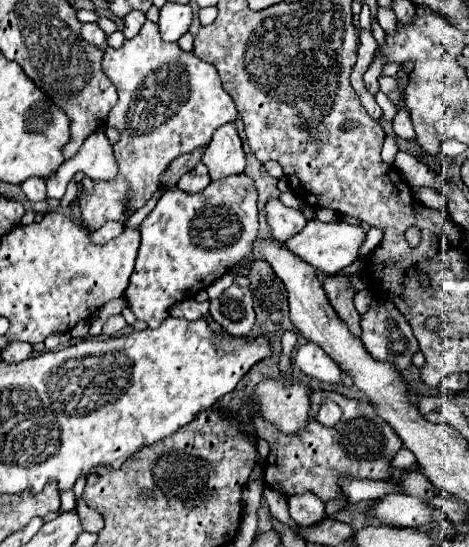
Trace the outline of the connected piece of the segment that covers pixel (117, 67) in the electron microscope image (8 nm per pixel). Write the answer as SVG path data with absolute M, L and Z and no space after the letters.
M146 20L140 32L124 40L118 50L108 48L102 70L118 90L118 102L110 110L106 124L120 132L120 142L114 144L120 172L114 180L96 180L92 194L80 194L82 224L90 232L108 220L124 222L122 210L130 192L134 192L134 212L152 198L160 184L160 174L176 156L206 148L216 128L236 120L236 104L224 92L216 68L192 52L180 50L176 42L162 40L156 22Z

